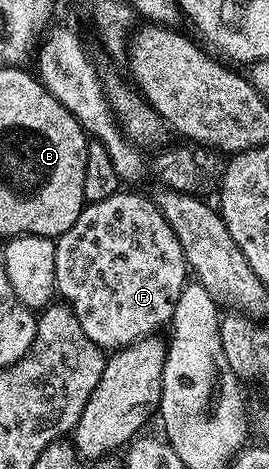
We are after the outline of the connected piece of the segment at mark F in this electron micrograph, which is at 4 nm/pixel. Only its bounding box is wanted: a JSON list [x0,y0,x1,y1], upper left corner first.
[55,193,189,349]

